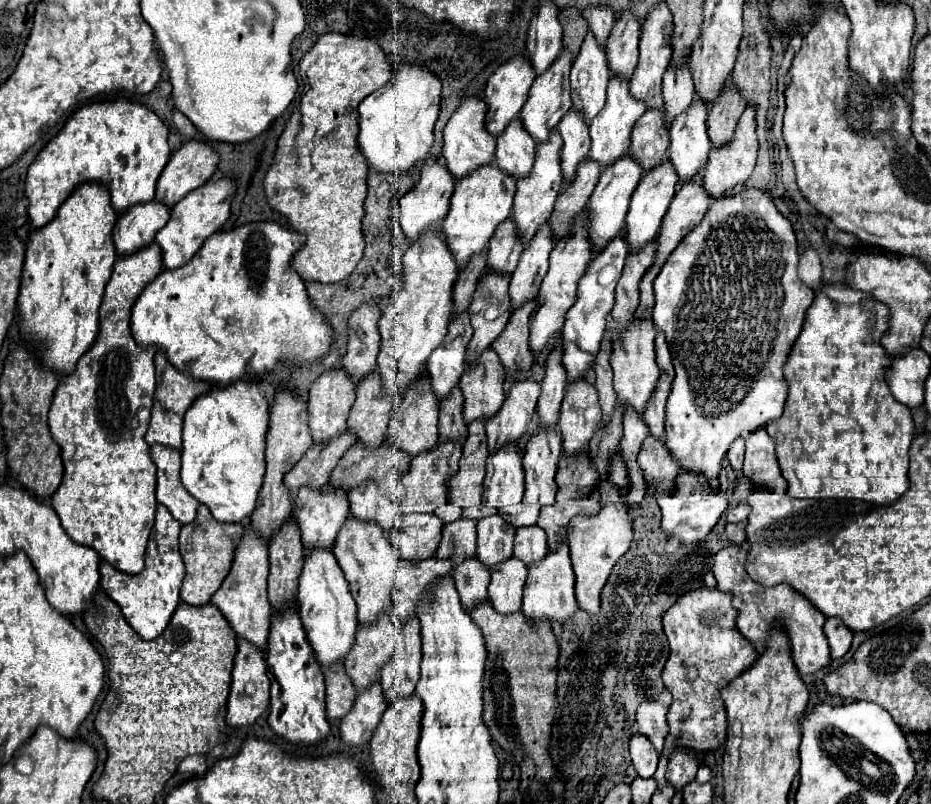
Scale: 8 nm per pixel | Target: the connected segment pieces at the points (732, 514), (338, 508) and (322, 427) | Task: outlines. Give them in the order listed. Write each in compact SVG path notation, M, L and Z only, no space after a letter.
M740 504L736 508L728 508L728 512L726 512L728 522L744 522L744 520L748 520L748 516L750 516L750 506L748 504Z
M300 488L300 492L294 498L294 522L300 528L302 544L306 554L312 554L314 550L326 550L332 552L338 532L342 530L344 522L350 516L348 510L348 498L346 496L328 496L328 488L324 492L308 492L308 488Z
M344 370L324 372L312 384L310 398L308 398L308 426L310 426L314 444L324 444L324 442L330 442L332 438L344 434L348 412L354 404L354 392L356 392L356 386L352 384L352 380L348 380L348 376L344 376Z

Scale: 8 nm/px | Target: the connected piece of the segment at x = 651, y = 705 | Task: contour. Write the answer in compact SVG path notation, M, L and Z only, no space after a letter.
M642 702L636 714L638 732L646 736L652 746L662 756L664 750L664 738L668 736L668 722L666 722L666 708L660 702Z

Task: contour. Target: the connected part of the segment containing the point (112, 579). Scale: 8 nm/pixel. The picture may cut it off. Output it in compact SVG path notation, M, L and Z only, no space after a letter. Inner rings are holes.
M158 504L156 512L156 524L148 542L146 550L146 566L140 574L128 576L124 572L116 572L106 560L100 564L100 586L108 596L122 608L124 618L128 624L144 638L144 640L154 640L164 632L168 626L176 606L180 604L180 588L184 580L184 562L180 556L178 548L178 534L180 534L182 524L174 520L174 516L168 512L166 506Z

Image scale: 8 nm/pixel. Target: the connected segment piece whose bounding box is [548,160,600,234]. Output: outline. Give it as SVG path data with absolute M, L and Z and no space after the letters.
M584 160L584 164L580 164L580 172L576 174L576 182L572 182L572 188L566 188L558 194L554 212L548 220L552 234L570 232L576 218L582 214L584 204L588 202L588 196L592 194L592 188L596 186L598 178L600 178L600 168L596 168L592 160Z

